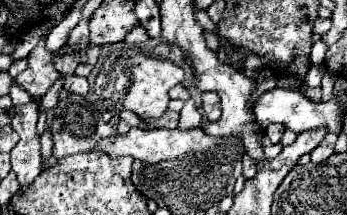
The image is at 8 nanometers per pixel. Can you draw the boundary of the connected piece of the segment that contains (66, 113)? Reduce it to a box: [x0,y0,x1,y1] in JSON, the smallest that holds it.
[49,94,117,158]

